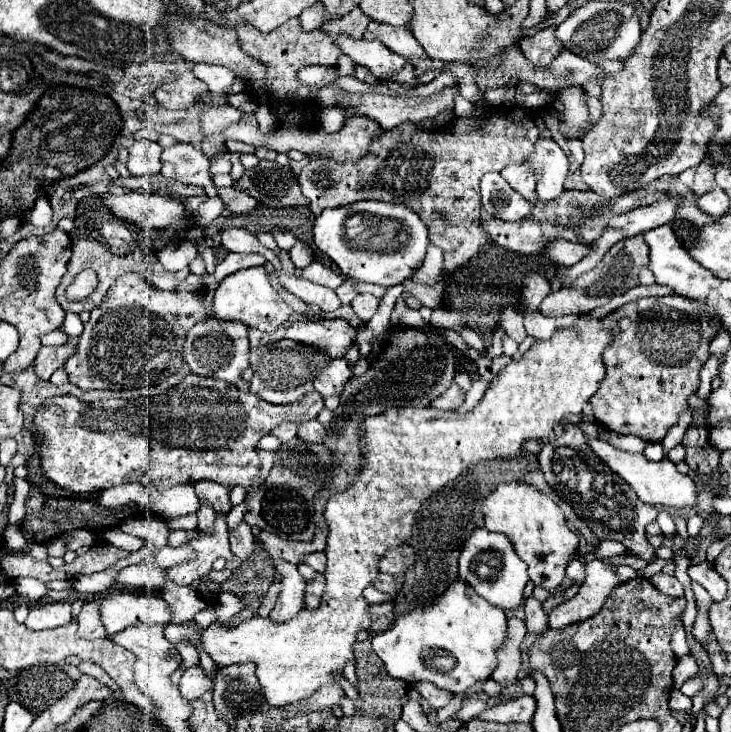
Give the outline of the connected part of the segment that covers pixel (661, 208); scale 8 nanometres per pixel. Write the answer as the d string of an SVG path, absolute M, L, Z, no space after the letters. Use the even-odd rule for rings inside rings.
M669 197L667 201L655 201L651 205L637 207L633 211L629 211L629 213L613 217L607 223L607 227L623 229L627 237L633 237L633 235L651 231L653 227L661 227L661 225L673 221L675 215L677 215L679 205L681 205L681 201L675 199L675 197Z

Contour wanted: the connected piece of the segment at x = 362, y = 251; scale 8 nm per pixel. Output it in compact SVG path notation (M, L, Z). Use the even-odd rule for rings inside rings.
M357 201L353 205L325 209L313 227L315 245L331 257L345 277L355 281L393 287L413 277L423 265L429 245L425 223L401 203Z

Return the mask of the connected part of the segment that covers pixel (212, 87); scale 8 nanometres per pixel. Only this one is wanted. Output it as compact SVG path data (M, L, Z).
M195 63L193 73L207 83L209 91L221 97L227 97L231 93L231 85L235 83L235 73L229 71L227 67L215 67L215 65L205 65L205 63Z

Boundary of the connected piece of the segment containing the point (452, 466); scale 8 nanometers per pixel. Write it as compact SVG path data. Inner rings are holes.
M587 313L575 319L575 327L567 327L555 331L551 339L541 341L535 339L531 349L517 361L511 361L507 367L499 371L495 381L491 381L483 399L477 407L461 415L457 411L443 411L435 407L389 407L379 415L371 415L363 419L363 435L361 435L361 467L353 477L351 485L335 493L325 509L325 519L329 525L327 535L327 569L325 569L325 593L321 605L317 609L301 609L293 619L277 623L273 619L252 617L244 620L237 627L221 627L223 623L215 621L209 625L201 643L203 649L213 657L217 666L254 663L256 675L261 683L263 699L273 707L287 707L289 703L303 701L311 697L323 683L333 681L333 671L343 671L347 661L353 661L353 643L355 635L361 629L369 629L371 619L367 615L367 601L363 601L363 589L371 585L377 577L377 559L391 547L401 545L409 539L415 513L421 503L431 497L445 483L453 481L461 471L469 469L477 461L483 459L507 459L513 457L525 439L541 441L549 435L551 427L565 417L565 413L581 413L583 405L597 391L599 383L605 379L605 363L603 351L611 345L613 333L605 329L603 319Z

